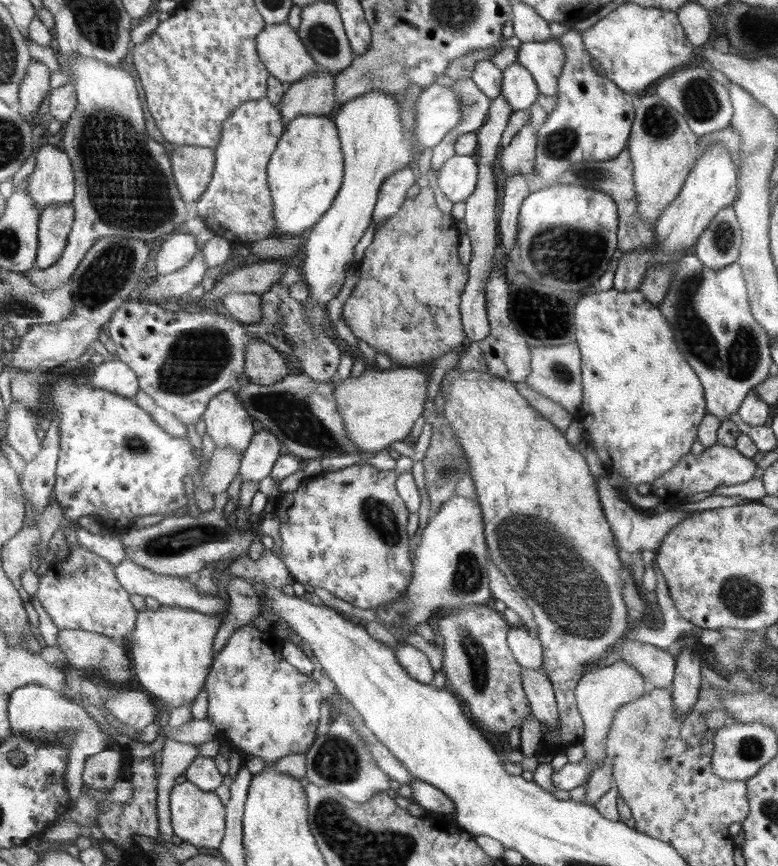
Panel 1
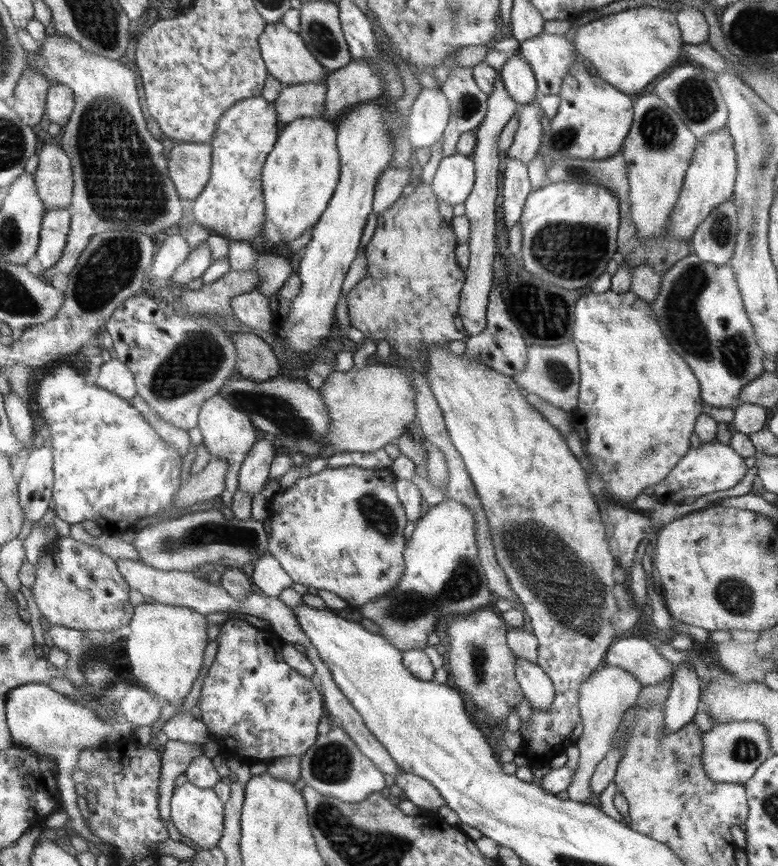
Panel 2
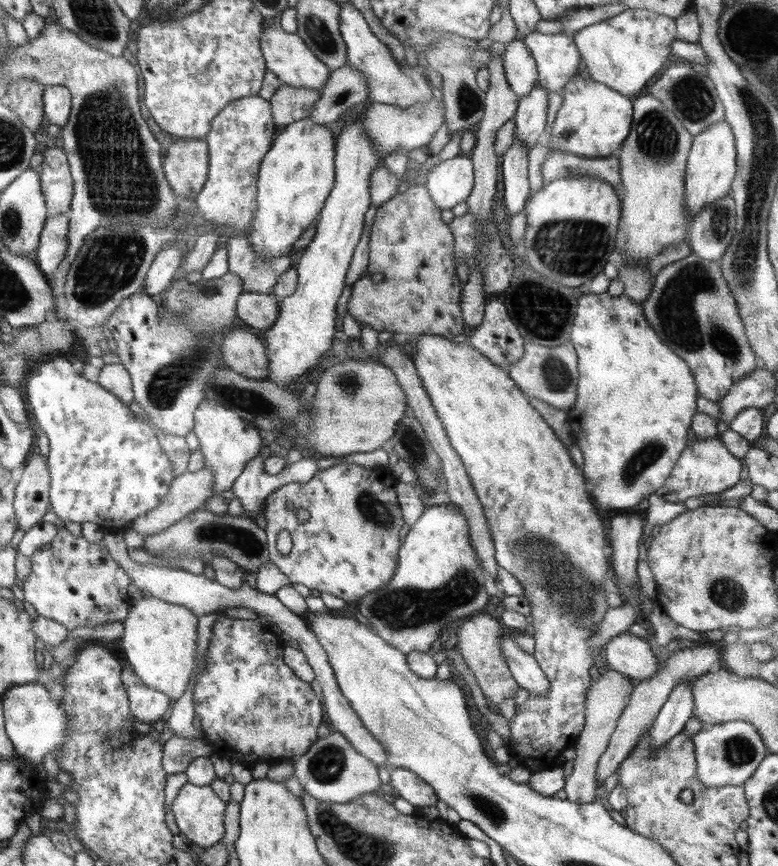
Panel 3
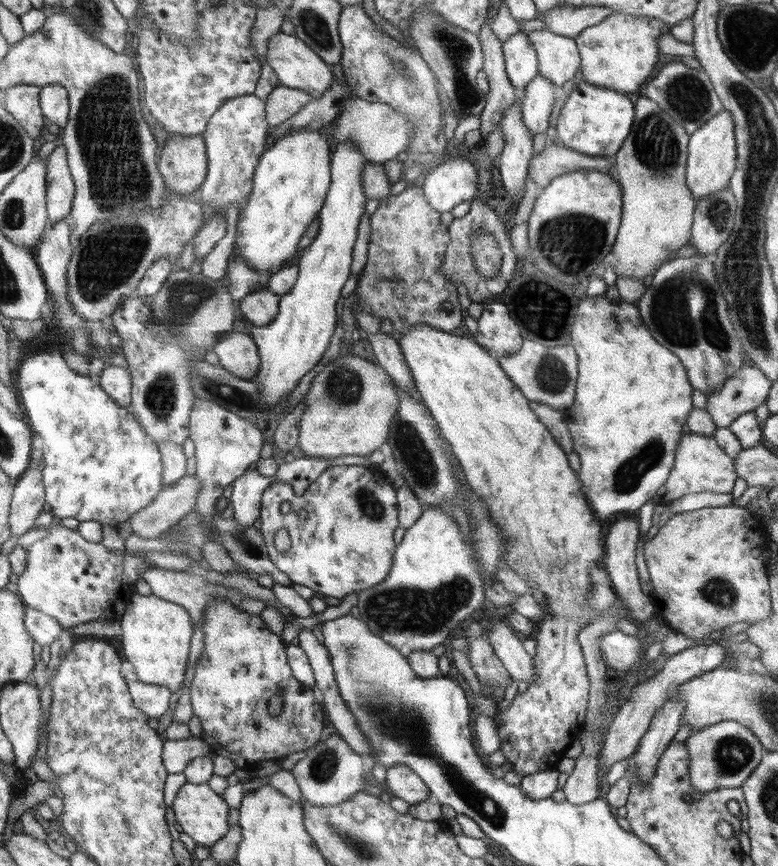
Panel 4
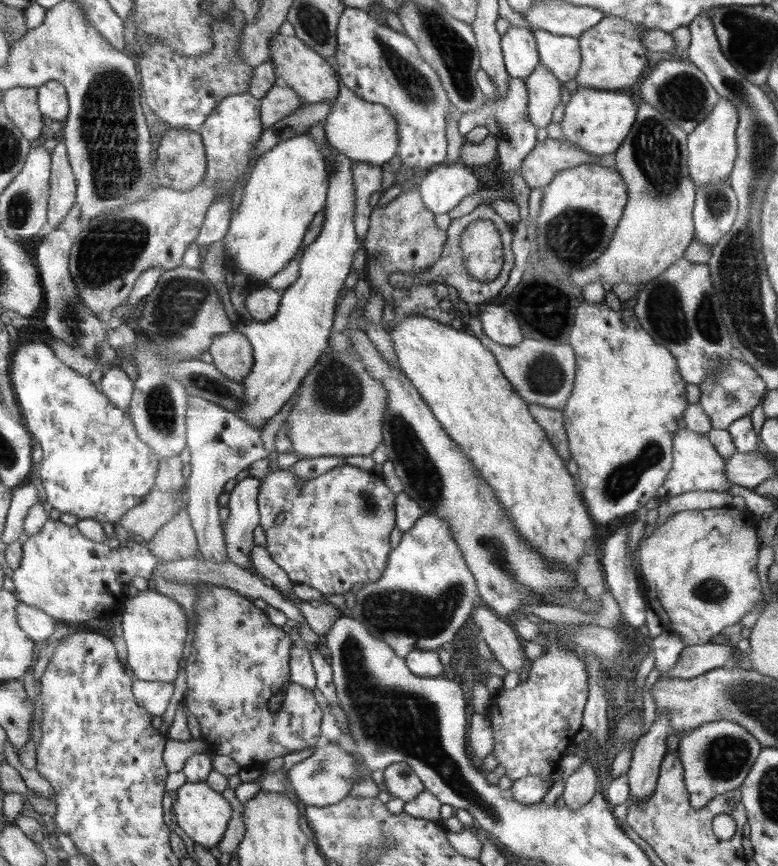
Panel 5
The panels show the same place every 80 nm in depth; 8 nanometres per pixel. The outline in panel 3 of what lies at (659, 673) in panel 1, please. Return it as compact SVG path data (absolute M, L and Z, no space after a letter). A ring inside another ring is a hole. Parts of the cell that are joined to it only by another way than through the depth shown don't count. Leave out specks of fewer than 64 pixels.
M623 632L604 646L604 664L629 678L650 680L662 667L662 662L652 652L648 641Z

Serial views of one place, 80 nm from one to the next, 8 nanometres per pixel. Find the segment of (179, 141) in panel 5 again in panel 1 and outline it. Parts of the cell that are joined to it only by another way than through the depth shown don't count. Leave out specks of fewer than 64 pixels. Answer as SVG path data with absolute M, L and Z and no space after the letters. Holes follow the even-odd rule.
M176 146L169 157L181 199L185 203L198 202L213 175L215 150L200 146Z

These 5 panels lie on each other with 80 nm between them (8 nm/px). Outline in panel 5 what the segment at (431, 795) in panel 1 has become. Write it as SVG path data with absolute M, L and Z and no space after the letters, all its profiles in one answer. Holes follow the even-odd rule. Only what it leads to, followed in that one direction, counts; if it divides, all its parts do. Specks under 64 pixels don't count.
M396 762L384 770L384 786L392 798L410 802L424 791L422 782L406 762Z

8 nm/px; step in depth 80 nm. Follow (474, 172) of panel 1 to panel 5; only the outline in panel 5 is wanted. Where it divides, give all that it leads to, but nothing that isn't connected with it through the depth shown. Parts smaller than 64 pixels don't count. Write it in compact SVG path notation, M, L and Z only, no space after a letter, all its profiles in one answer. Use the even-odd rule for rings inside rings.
M462 161L432 167L419 189L426 208L431 213L448 214L466 196L472 196L481 183Z

